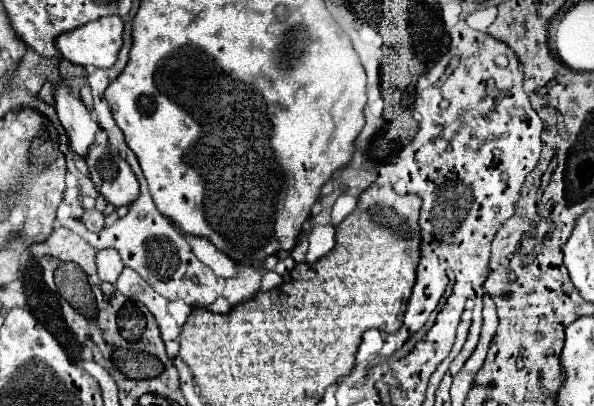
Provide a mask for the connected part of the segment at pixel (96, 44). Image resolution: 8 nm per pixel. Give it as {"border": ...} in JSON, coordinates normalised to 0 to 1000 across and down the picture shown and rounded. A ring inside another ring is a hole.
{"border":[[[184,39],[133,64],[123,79],[106,79],[103,89],[96,89],[93,113],[99,133],[123,158],[184,167],[194,158],[204,123],[204,84],[207,49],[197,39]]]}

